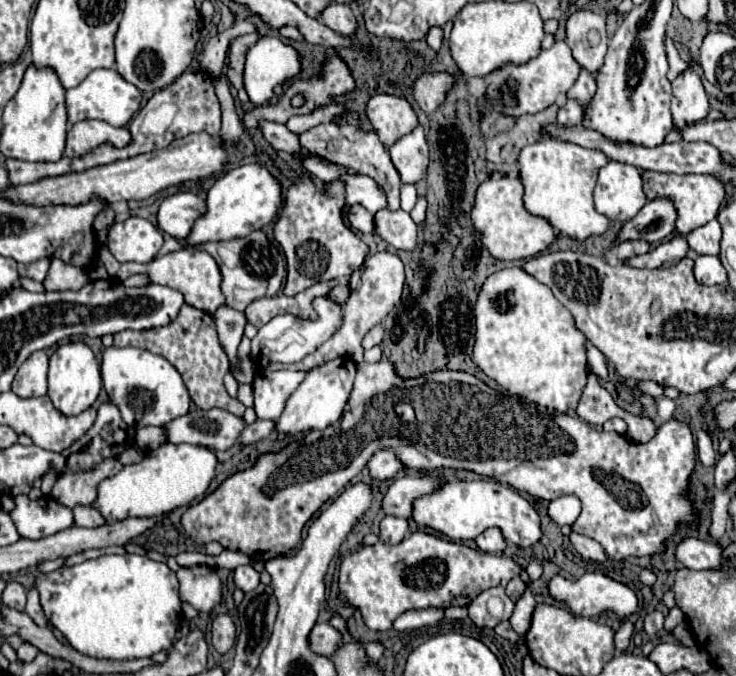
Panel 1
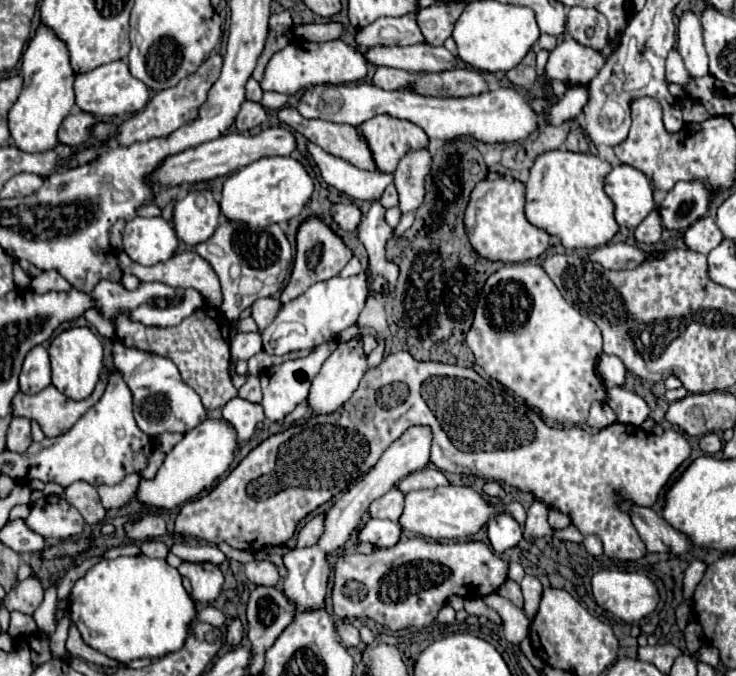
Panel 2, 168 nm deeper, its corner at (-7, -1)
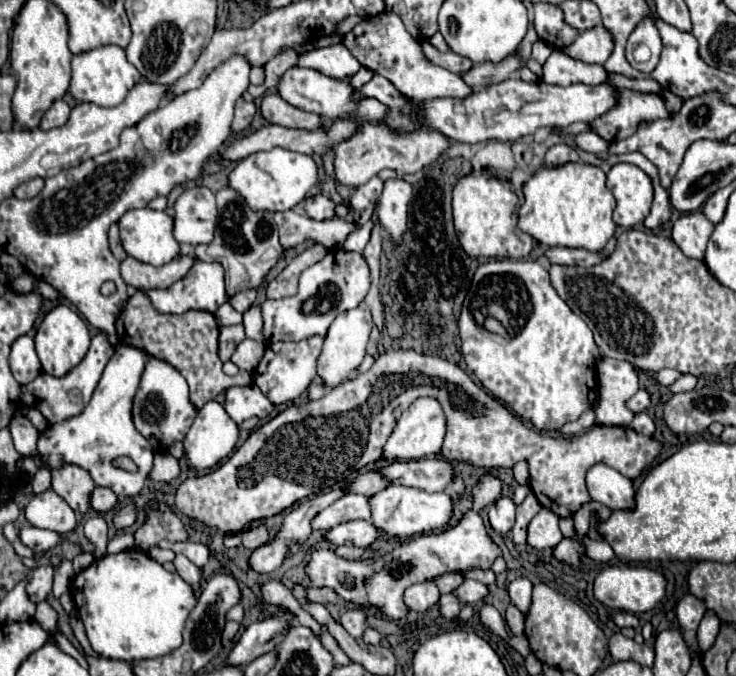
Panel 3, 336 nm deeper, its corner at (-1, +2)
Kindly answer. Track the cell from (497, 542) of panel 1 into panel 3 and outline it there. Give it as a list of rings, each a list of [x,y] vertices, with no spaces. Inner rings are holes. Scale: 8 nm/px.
[[[500,497],[496,499],[490,507],[488,507],[488,517],[490,517],[490,525],[494,527],[494,531],[498,531],[500,535],[504,535],[506,531],[512,529],[514,525],[514,513],[516,513],[516,503],[512,501],[512,497]]]

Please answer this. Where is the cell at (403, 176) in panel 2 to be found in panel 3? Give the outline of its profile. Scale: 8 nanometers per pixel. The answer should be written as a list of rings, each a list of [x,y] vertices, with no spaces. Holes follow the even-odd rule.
[[[396,177],[384,183],[376,215],[380,225],[390,233],[396,245],[400,245],[402,235],[406,231],[410,199],[412,199],[412,187],[404,179]]]

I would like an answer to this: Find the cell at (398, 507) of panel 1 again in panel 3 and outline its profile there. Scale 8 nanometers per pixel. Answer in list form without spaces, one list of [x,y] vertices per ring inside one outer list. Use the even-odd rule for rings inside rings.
[[[348,493],[330,507],[326,507],[324,511],[320,511],[312,521],[312,529],[332,529],[334,525],[354,519],[370,519],[368,497]]]

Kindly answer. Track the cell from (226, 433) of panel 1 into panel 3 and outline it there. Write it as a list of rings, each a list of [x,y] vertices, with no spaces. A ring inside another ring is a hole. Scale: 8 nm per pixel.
[[[254,383],[246,387],[230,387],[226,391],[224,407],[226,407],[226,413],[236,423],[242,423],[244,419],[254,417],[254,415],[264,419],[274,411],[274,403]]]

